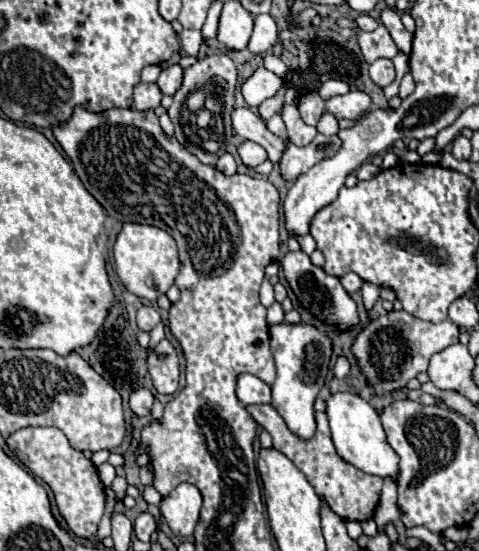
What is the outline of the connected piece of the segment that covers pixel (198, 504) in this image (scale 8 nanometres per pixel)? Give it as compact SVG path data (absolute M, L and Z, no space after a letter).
M180 484L160 504L164 520L176 534L194 532L196 522L200 518L200 508L202 508L202 496L194 484Z

